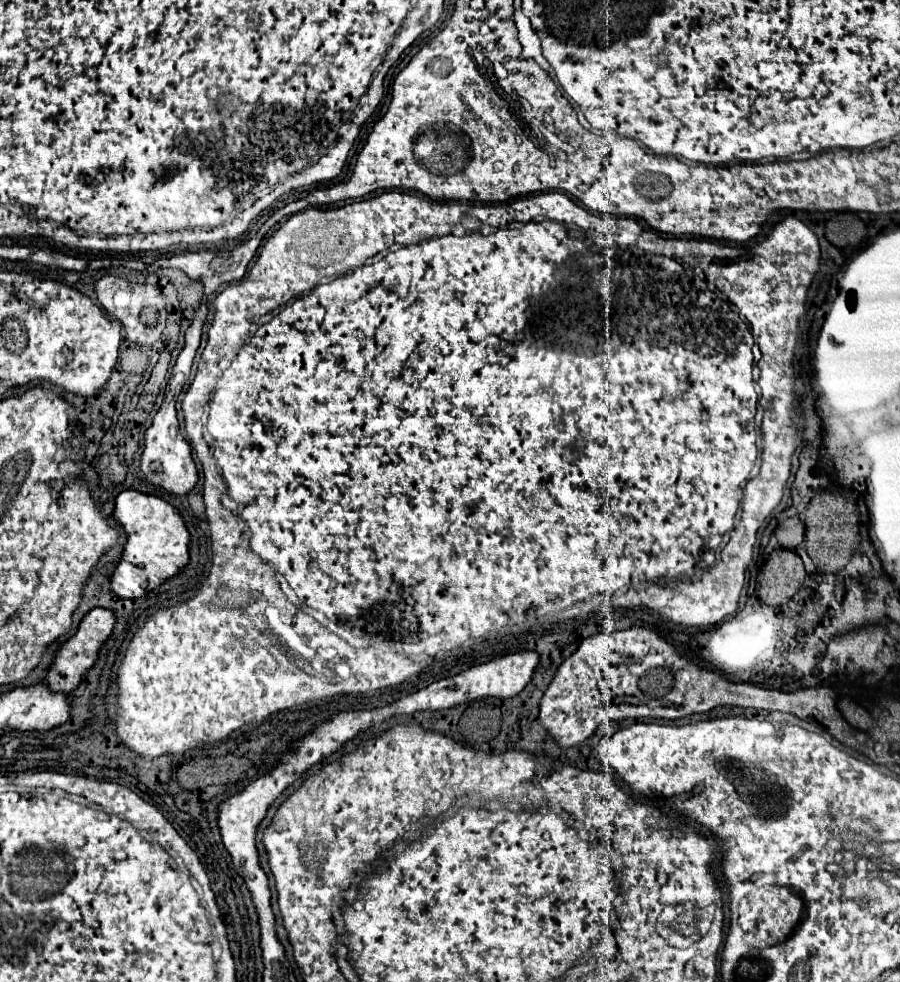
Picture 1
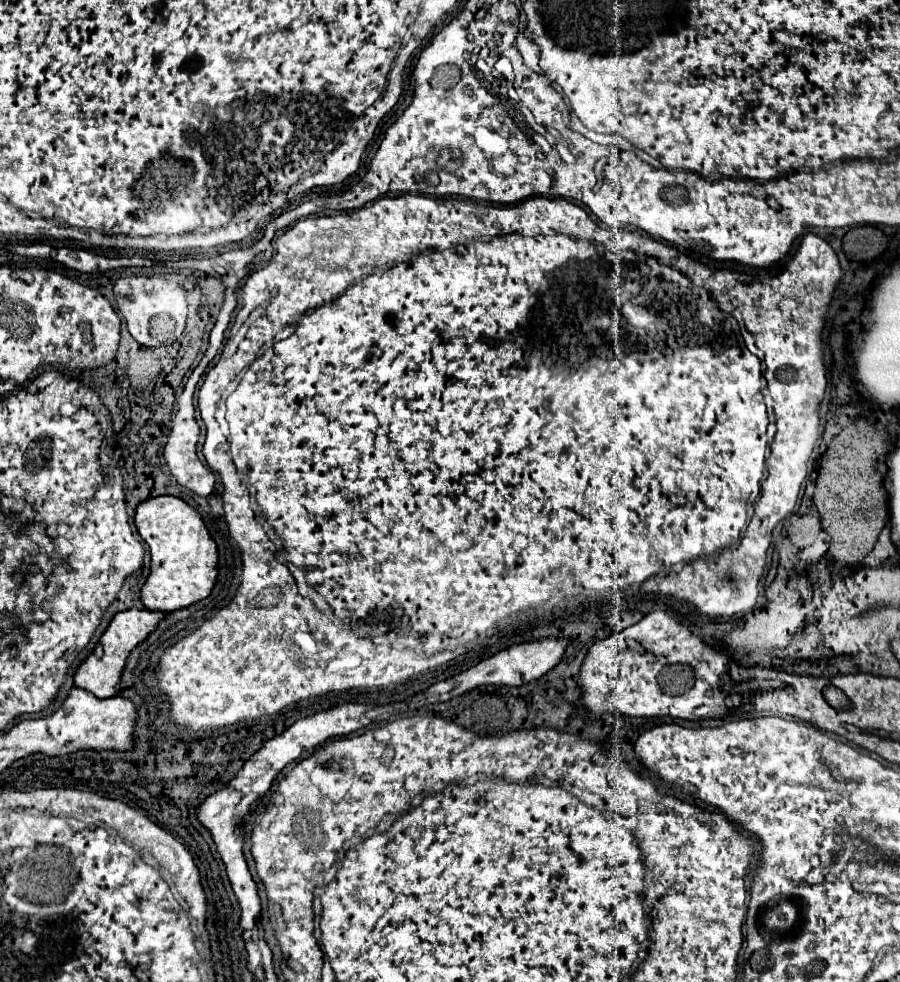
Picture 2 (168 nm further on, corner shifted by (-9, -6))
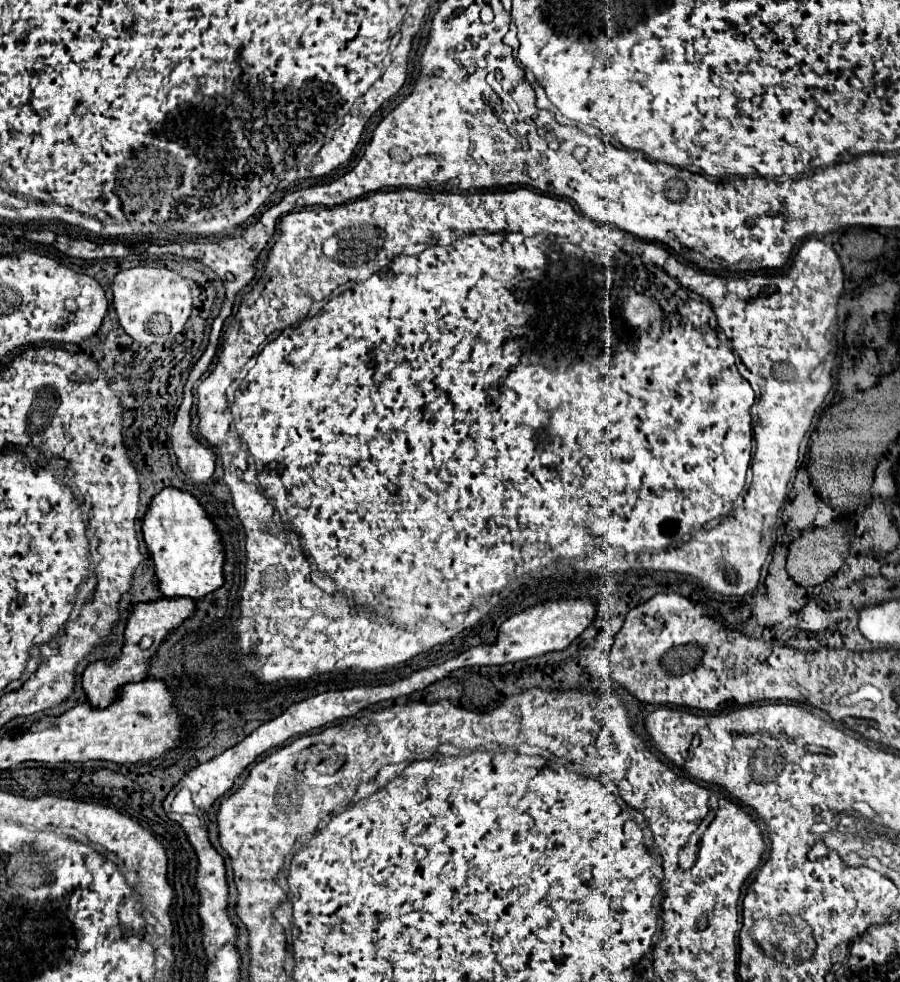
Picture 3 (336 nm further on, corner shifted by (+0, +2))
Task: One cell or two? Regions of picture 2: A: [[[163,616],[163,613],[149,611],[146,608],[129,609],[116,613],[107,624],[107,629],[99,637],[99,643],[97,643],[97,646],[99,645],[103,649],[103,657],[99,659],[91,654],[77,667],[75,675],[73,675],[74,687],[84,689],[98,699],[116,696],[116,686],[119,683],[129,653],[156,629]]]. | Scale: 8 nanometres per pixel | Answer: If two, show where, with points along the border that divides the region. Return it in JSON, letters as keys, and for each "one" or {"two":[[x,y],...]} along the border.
{"A":"one"}

